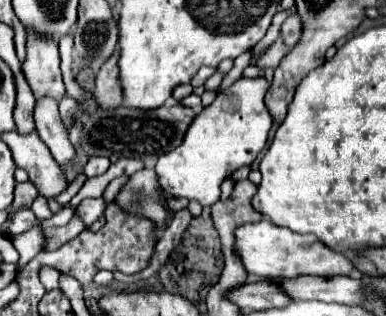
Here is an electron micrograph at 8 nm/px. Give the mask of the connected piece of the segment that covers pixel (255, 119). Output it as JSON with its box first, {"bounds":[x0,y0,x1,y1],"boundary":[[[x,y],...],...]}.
{"bounds":[155,76,271,207],"boundary":[[[265,76],[239,78],[193,118],[181,146],[157,160],[155,172],[166,195],[197,200],[203,207],[219,201],[221,182],[237,168],[251,166],[257,154],[265,148],[271,128],[271,116],[263,102],[267,88],[269,82]]]}

